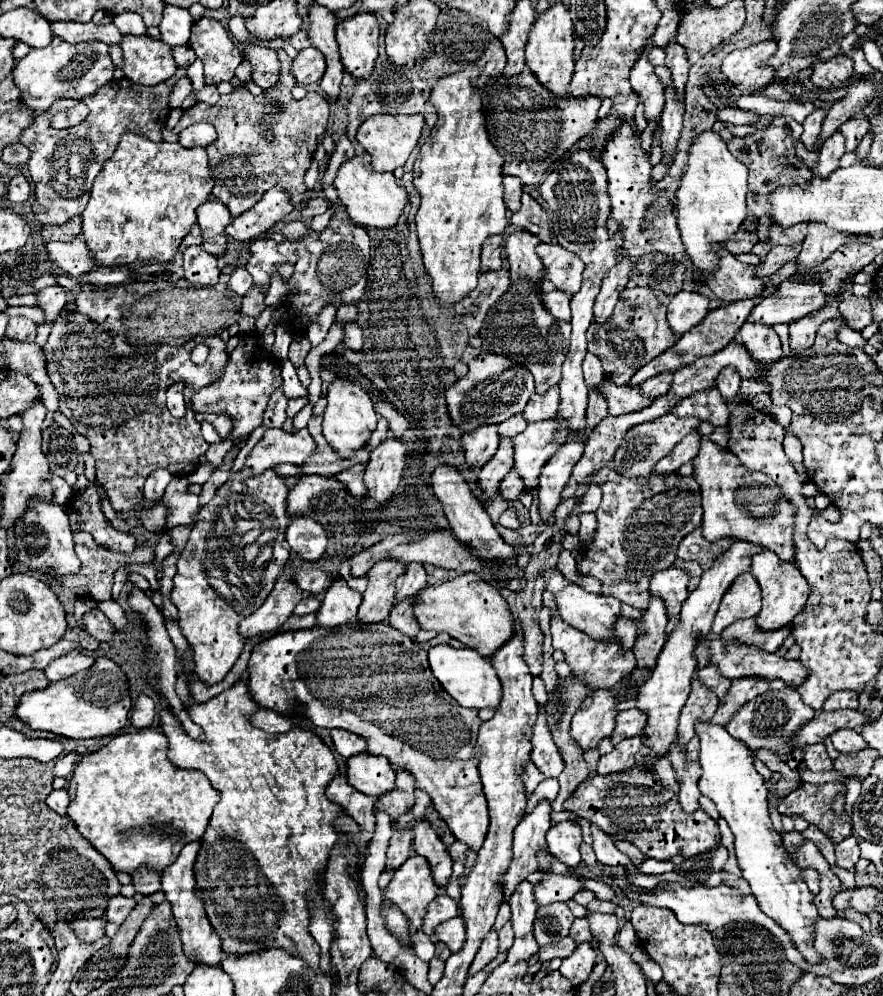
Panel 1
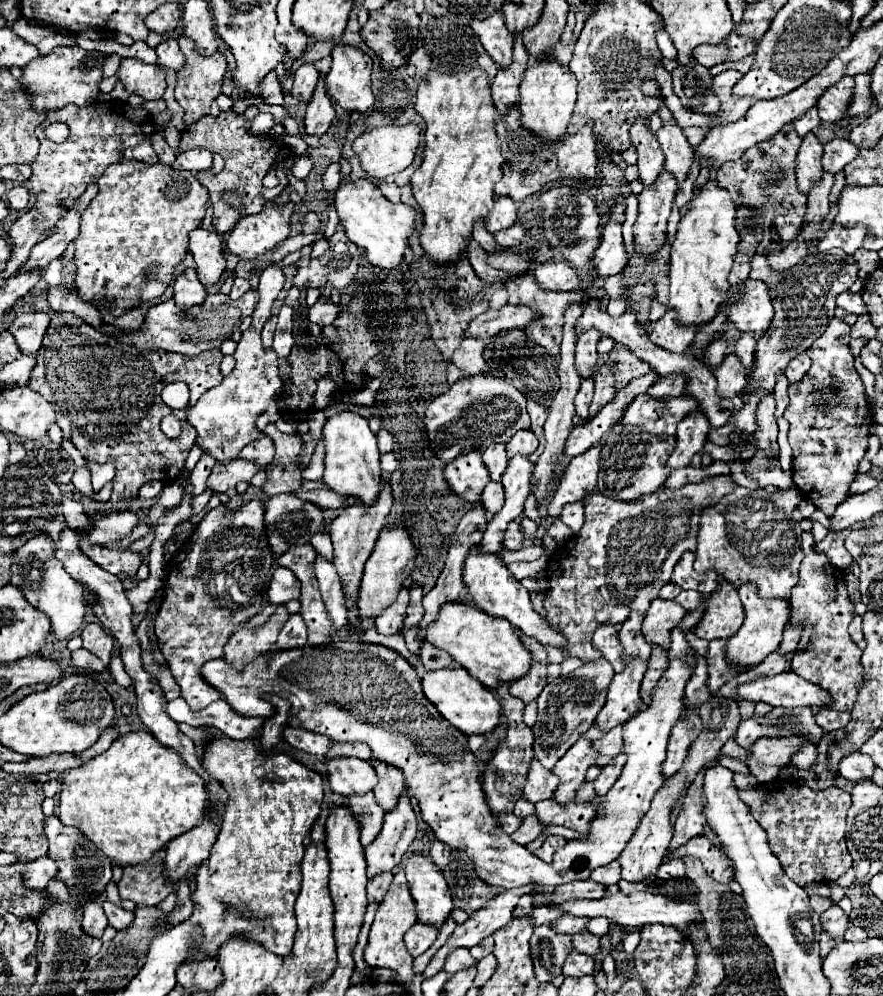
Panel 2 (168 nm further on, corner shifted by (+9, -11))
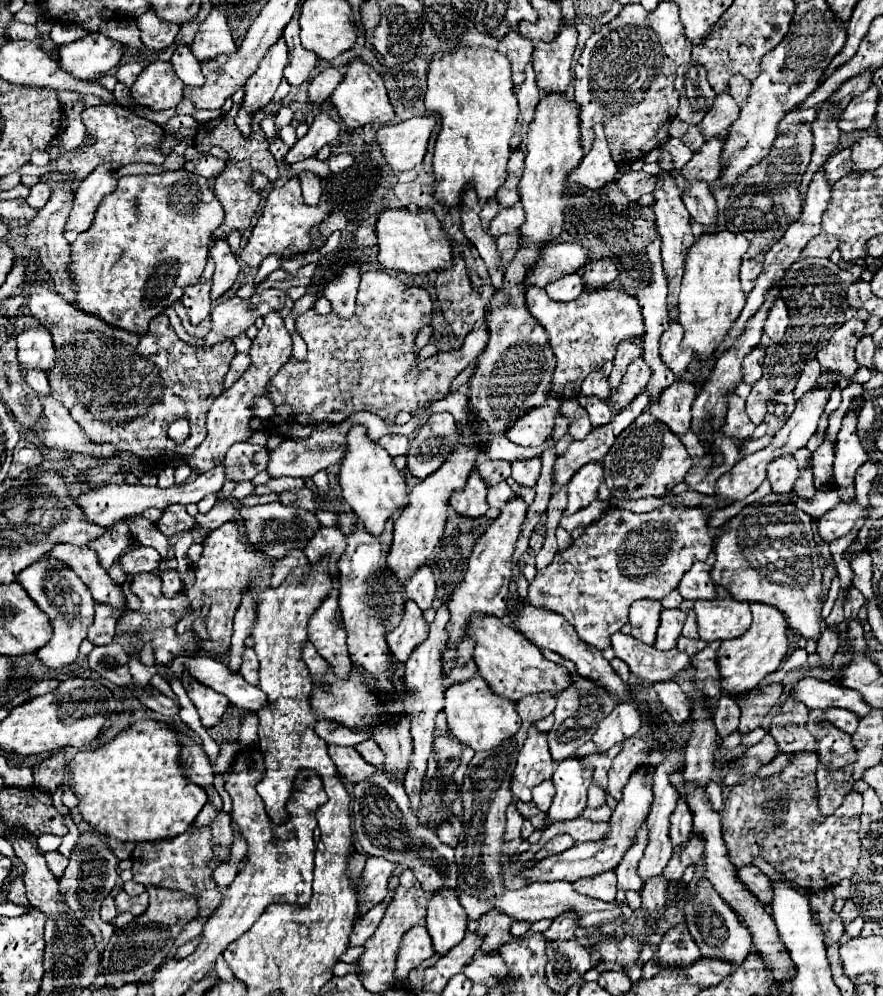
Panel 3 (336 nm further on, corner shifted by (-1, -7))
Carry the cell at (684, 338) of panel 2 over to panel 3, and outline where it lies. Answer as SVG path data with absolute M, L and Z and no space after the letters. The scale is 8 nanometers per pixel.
M672 321L668 331L664 331L664 335L660 337L660 355L662 361L674 371L674 375L682 375L690 363L690 359L694 357L692 351L682 349L682 327L678 321Z

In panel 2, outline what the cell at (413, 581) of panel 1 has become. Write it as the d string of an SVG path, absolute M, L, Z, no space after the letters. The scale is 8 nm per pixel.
M402 589L398 593L398 599L382 613L374 619L374 627L378 633L382 635L396 635L402 631L404 627L404 619L406 619L406 607L408 607L408 589Z

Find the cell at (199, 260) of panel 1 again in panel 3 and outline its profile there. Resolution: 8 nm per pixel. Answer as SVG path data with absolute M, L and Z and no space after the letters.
M210 281L206 283L196 283L192 287L184 287L184 295L182 295L182 303L188 311L190 323L198 325L200 321L208 319L210 309L212 309L212 299L210 299Z

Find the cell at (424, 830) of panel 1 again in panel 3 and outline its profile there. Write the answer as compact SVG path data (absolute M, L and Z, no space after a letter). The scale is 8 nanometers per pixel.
M440 889L428 899L426 929L434 941L434 949L440 955L446 955L456 943L464 939L466 933L466 915L464 907L456 899L456 889Z

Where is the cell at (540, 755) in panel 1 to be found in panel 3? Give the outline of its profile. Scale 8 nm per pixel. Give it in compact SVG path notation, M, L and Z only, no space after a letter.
M546 779L546 781L542 781L540 785L536 785L532 789L532 801L542 811L548 811L550 803L552 803L552 797L554 797L554 783L552 783L552 779Z

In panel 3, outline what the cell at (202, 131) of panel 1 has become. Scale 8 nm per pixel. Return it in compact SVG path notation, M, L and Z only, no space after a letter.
M200 155L198 159L186 161L186 165L184 165L186 171L198 173L198 175L202 175L202 177L206 177L206 179L220 175L224 167L226 167L224 161L222 161L222 159L216 159L216 157L212 157L212 155Z

